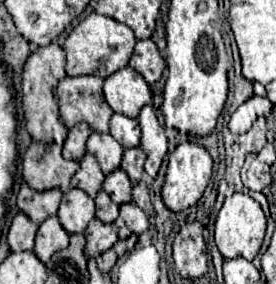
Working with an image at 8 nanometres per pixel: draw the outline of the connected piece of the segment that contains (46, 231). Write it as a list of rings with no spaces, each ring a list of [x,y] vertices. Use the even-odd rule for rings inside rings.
[[[50,216],[48,220],[44,220],[36,232],[36,246],[34,246],[34,254],[42,260],[48,262],[52,258],[54,252],[64,250],[68,246],[68,232],[60,226],[56,216]]]

